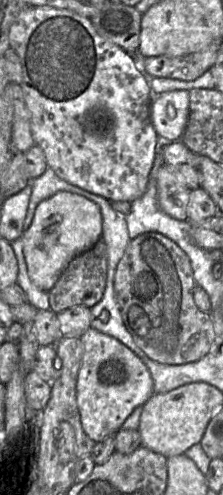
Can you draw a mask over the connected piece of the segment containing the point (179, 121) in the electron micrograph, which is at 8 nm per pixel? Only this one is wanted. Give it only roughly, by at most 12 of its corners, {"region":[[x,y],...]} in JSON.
{"region":[[186,90],[154,96],[158,136],[181,139],[189,116]]}

